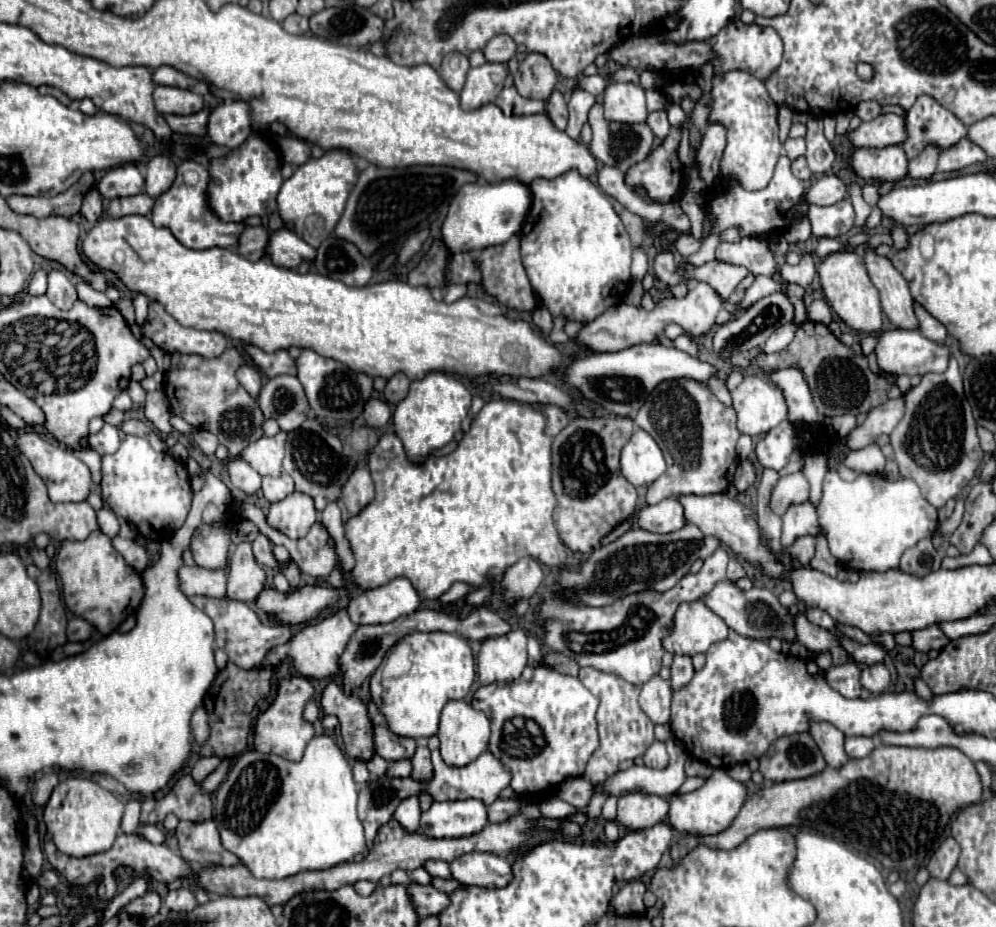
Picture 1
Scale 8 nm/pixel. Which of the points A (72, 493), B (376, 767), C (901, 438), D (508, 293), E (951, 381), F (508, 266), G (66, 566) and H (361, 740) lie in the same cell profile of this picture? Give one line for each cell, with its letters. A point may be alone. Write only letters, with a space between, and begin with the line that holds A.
A
B
C E
D F
G
H

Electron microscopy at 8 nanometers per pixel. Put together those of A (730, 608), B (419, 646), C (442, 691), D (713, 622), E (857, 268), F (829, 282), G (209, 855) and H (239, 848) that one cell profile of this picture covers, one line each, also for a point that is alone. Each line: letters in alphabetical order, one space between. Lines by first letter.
A
B C
D
E F
G
H

